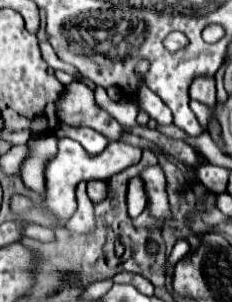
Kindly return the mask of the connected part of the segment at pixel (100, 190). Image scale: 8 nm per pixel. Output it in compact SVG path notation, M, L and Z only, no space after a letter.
M90 180L88 182L88 196L92 202L102 202L106 198L106 192L108 192L106 180Z

